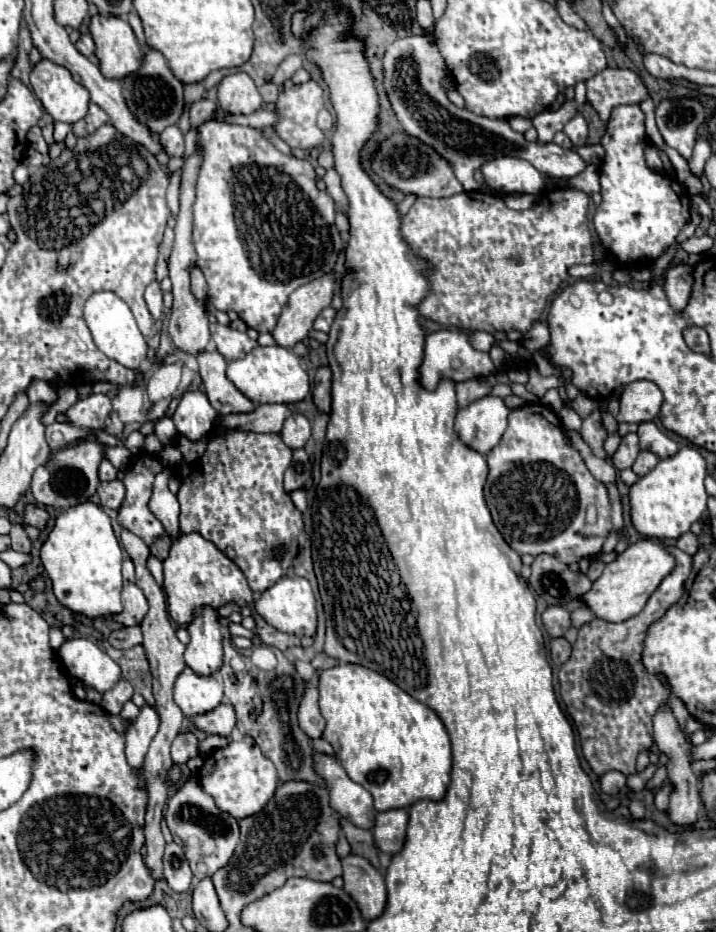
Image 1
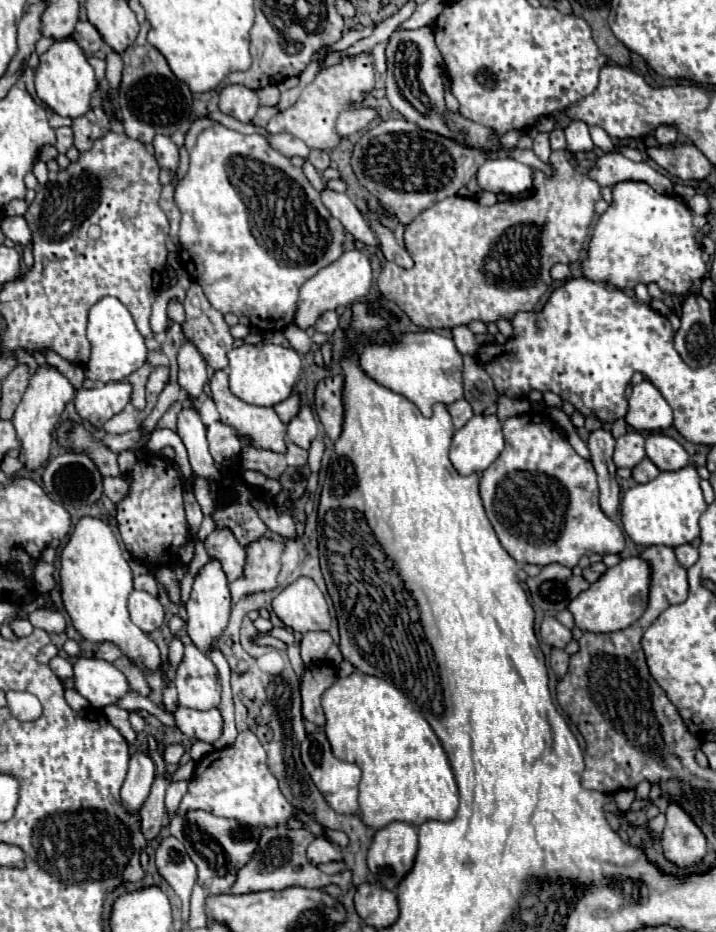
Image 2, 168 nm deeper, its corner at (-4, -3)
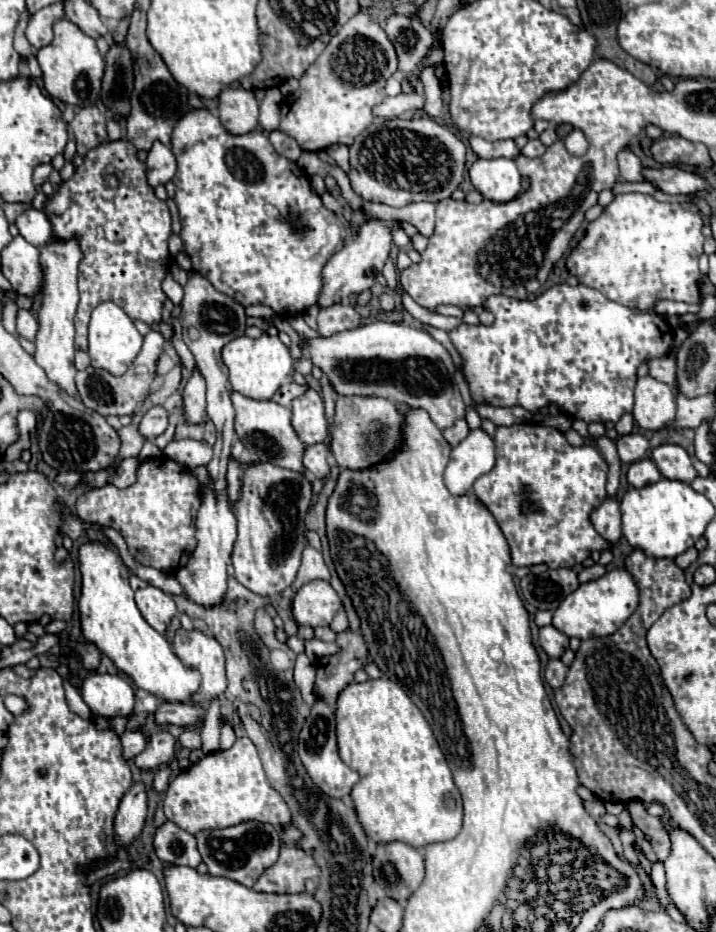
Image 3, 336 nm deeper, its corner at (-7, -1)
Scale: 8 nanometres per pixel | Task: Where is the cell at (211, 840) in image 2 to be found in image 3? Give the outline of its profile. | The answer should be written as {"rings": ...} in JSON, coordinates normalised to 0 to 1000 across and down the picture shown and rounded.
{"rings":[[[338,882],[310,891],[291,891],[274,895],[274,901],[277,901],[277,912],[282,916],[282,923],[288,925],[293,938],[330,944],[346,953],[352,953],[358,944],[377,929],[385,927],[394,908],[388,891],[380,884],[366,884],[366,882]]]}

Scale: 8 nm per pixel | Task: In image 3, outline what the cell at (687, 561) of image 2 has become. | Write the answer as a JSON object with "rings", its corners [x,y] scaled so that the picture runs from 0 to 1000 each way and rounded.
{"rings":[[[964,588],[964,590],[953,592],[950,597],[944,597],[944,599],[941,599],[941,603],[944,603],[944,607],[947,607],[947,609],[958,612],[958,609],[972,601],[972,599],[975,599],[975,590],[972,590],[972,588]]]}

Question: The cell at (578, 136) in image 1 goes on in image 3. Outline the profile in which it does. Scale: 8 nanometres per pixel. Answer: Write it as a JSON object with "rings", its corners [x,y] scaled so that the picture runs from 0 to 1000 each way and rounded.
{"rings":[[[799,139],[799,142],[791,146],[788,155],[791,155],[791,161],[793,161],[796,165],[802,165],[802,167],[813,167],[813,165],[821,161],[821,150],[818,150],[818,146],[816,146],[810,139]]]}

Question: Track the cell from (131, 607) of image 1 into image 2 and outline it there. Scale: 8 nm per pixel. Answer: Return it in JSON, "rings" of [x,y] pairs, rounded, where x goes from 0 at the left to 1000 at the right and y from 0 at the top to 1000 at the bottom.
{"rings":[[[186,633],[180,639],[180,659],[189,672],[200,678],[214,678],[228,670],[228,650],[219,642],[208,639],[205,635]]]}

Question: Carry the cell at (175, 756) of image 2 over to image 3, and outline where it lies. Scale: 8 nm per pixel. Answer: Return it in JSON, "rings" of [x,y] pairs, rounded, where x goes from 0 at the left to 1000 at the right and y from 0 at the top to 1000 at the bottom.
{"rings":[[[223,783],[209,790],[209,796],[204,798],[201,807],[196,807],[187,813],[187,820],[196,826],[212,826],[212,824],[235,818],[237,813],[243,813],[243,792],[237,785]]]}

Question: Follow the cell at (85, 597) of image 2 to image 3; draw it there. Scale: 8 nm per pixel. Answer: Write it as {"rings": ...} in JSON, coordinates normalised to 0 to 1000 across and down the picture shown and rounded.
{"rings":[[[120,582],[112,588],[115,637],[109,644],[115,680],[148,702],[168,721],[182,725],[187,734],[207,745],[232,753],[265,755],[279,738],[279,723],[274,717],[260,715],[240,697],[229,680],[218,678],[196,659],[187,646],[187,633],[179,627],[179,609],[168,597],[140,582]]]}

